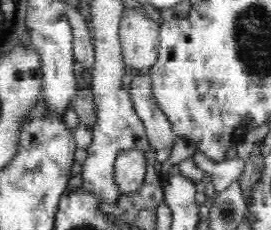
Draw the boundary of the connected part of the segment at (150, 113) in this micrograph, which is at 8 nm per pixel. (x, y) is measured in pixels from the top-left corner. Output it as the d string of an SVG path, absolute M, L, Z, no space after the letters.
M126 69L126 74L131 76L132 83L129 86L131 103L134 104L134 111L142 119L146 137L150 145L155 150L173 148L176 136L172 131L171 121L159 109L153 95L149 75L131 72L131 69Z

